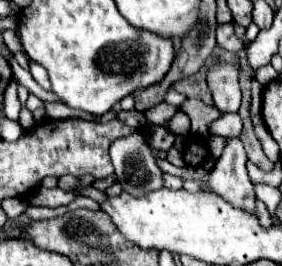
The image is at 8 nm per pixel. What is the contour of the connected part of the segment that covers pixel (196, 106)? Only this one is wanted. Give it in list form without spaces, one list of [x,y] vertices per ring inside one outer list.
[[[186,99],[178,111],[184,111],[192,121],[192,133],[198,137],[208,137],[208,125],[220,117],[216,107],[210,107],[198,99]]]

